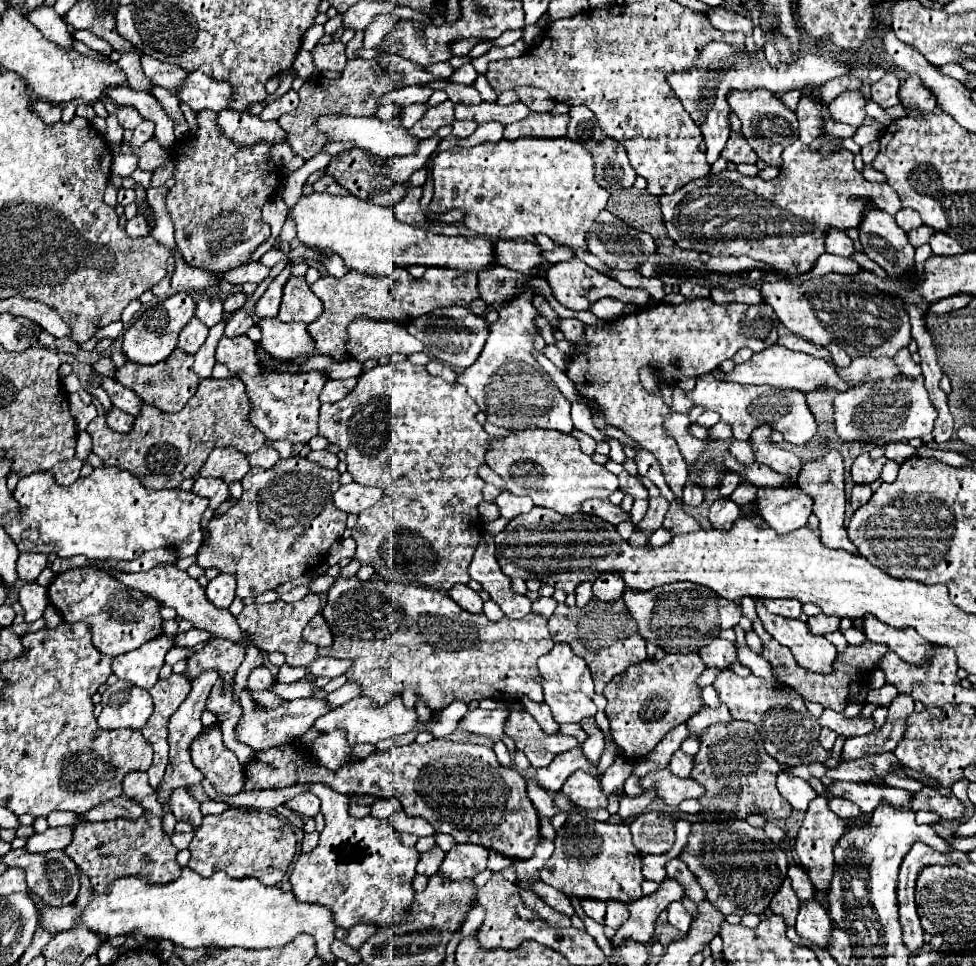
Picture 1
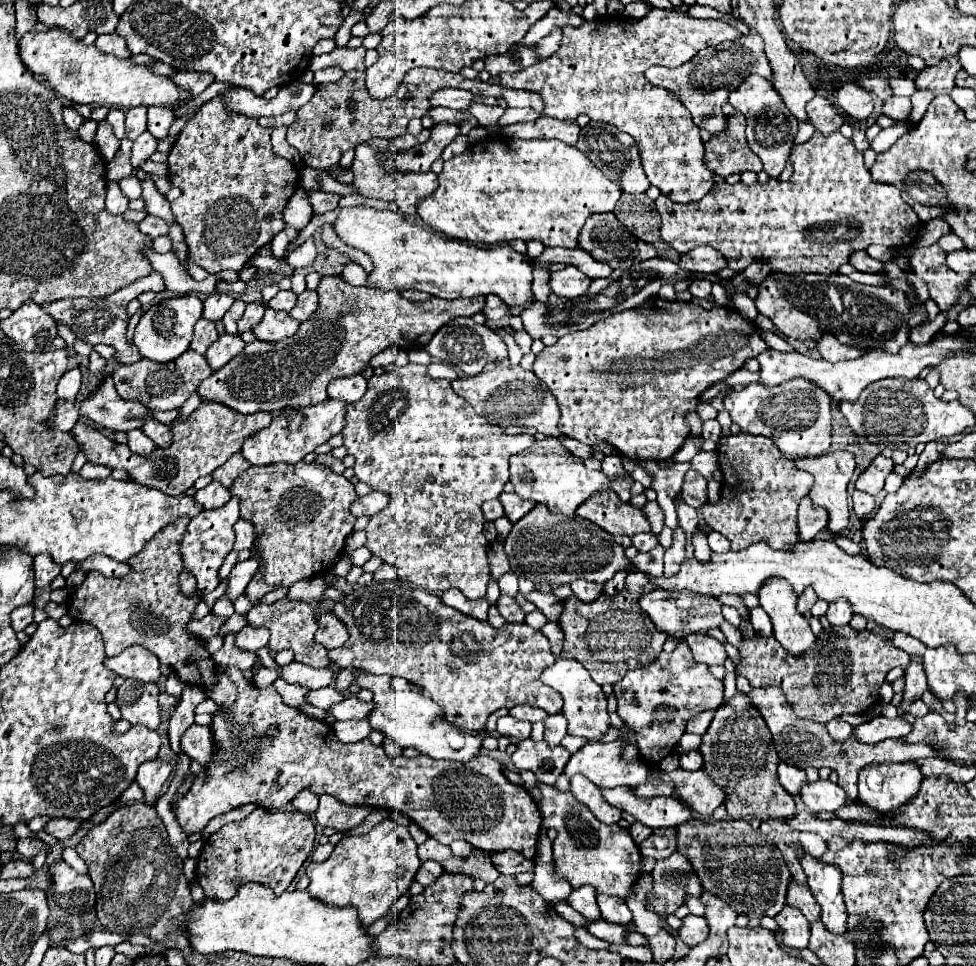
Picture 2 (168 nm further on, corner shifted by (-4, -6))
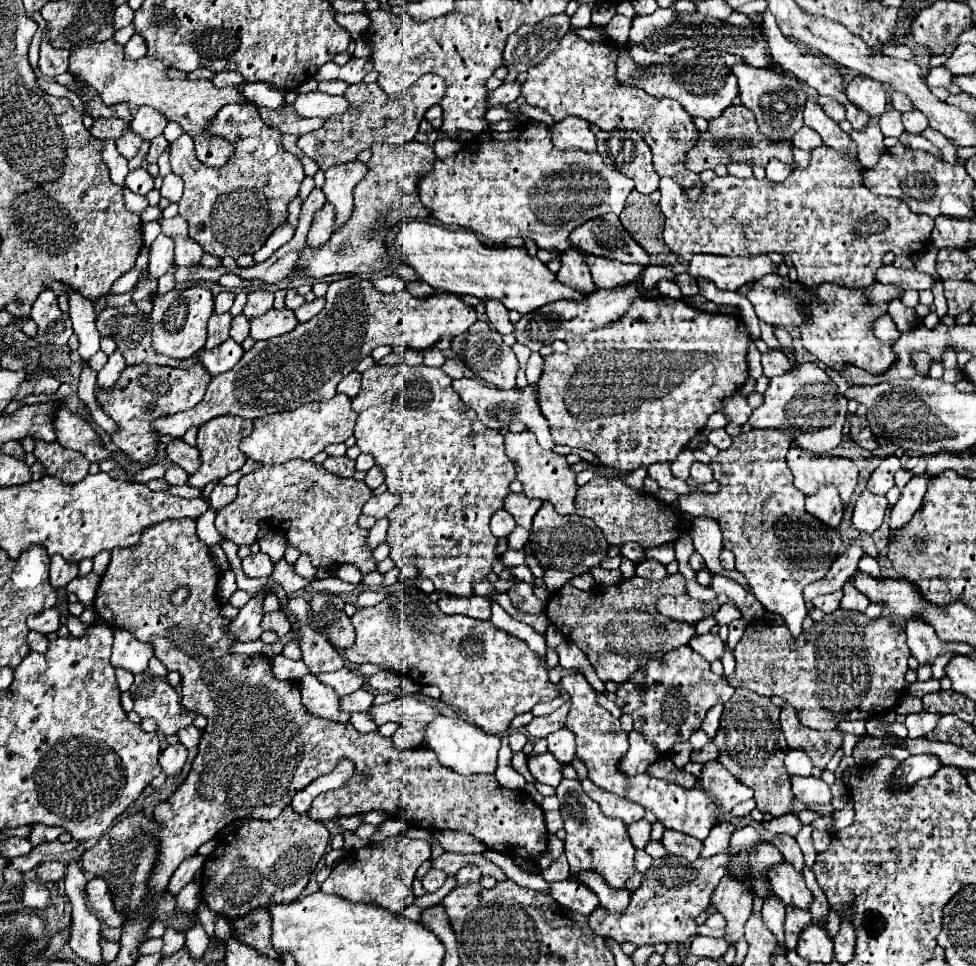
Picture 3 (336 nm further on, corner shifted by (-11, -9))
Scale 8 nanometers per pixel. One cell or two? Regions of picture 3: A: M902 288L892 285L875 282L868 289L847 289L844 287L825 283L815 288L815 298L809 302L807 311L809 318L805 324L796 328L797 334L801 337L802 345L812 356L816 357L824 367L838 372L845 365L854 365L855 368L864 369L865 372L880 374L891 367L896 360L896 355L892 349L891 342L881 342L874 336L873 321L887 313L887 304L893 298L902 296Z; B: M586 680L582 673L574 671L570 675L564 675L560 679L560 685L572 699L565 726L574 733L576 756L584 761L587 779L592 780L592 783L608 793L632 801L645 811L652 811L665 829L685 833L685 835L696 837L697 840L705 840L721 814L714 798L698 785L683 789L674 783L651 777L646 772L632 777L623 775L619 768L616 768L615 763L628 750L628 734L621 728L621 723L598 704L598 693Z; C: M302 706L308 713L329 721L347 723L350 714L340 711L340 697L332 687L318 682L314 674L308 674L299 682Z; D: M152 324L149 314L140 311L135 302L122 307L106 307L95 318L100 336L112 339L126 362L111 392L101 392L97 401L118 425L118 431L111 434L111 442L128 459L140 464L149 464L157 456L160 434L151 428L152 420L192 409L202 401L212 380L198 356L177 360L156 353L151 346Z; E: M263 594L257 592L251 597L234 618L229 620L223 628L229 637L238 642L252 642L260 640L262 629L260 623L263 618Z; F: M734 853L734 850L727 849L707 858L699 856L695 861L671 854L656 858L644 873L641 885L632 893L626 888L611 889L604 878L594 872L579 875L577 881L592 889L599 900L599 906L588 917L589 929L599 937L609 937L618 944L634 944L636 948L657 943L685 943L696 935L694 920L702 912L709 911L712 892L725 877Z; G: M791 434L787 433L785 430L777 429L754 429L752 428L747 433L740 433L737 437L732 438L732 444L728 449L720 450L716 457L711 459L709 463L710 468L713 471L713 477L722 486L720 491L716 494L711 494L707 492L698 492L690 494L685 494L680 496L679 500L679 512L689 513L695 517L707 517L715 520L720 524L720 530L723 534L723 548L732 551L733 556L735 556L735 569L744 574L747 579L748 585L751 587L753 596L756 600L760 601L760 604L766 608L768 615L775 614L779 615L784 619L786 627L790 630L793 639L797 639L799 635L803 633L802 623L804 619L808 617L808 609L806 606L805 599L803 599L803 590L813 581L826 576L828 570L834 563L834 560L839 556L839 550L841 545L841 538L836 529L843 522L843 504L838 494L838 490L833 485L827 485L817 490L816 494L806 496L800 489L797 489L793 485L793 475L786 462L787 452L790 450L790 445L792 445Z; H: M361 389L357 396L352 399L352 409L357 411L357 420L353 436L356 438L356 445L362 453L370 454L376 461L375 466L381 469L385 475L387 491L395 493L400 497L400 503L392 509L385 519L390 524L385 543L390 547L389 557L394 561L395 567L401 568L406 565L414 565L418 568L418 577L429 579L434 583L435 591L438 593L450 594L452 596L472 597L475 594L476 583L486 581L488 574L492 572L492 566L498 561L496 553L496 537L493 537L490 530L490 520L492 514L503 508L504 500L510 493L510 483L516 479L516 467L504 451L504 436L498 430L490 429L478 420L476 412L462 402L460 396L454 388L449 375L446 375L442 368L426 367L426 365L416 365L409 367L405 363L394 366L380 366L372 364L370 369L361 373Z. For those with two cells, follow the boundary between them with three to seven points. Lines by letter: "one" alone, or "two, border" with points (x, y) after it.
A: one
B: one
C: one
D: two, border (197, 359), (189, 367), (175, 367), (167, 364), (134, 364), (126, 366)
E: one
F: two, border (631, 893), (627, 907), (622, 912), (612, 912), (603, 906), (599, 906)
G: two, border (807, 496), (804, 499), (804, 508), (828, 527), (835, 530)
H: one

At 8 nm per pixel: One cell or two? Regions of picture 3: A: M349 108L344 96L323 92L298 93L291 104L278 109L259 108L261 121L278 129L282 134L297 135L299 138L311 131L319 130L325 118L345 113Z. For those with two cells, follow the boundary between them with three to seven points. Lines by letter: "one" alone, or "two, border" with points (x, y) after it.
A: two, border (291, 104), (292, 109), (300, 116), (324, 118)

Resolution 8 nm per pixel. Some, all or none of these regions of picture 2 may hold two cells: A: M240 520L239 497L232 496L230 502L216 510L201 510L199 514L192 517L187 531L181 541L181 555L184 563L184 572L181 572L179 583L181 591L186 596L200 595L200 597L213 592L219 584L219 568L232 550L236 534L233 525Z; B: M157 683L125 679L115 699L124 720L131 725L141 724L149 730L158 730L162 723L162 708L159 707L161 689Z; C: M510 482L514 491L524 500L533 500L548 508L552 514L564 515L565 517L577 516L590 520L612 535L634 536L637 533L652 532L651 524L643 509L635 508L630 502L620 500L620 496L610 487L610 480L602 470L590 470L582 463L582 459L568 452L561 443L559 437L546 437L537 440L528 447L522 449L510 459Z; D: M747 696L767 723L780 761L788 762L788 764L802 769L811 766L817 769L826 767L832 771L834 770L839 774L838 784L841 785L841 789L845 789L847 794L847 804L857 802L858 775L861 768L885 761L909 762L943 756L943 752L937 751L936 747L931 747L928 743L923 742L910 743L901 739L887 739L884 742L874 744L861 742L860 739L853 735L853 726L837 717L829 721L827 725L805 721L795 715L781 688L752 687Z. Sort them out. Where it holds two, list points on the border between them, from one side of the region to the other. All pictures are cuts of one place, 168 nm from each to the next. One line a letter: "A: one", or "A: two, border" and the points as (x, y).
A: two, border (184, 571), (188, 570), (193, 574), (198, 594)
B: one
C: two, border (609, 487), (603, 486), (590, 494), (576, 508), (576, 514)
D: two, border (826, 725), (828, 733), (837, 740), (843, 740), (852, 735)

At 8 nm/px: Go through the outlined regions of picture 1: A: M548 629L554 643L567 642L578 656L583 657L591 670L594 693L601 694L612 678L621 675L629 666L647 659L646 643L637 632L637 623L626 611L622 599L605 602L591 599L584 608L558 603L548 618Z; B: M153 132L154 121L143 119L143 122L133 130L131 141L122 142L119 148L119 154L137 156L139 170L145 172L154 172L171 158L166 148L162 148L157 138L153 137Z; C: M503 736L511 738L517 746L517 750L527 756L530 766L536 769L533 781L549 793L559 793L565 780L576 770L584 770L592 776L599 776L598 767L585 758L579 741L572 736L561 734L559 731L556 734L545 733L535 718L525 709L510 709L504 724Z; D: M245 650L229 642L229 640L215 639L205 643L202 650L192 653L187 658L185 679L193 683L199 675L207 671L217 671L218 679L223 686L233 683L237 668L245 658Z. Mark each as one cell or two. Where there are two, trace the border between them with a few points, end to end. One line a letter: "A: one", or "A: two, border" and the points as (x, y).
A: one
B: two, border (152, 137), (138, 146), (132, 146), (129, 142)
C: two, border (579, 747), (562, 751), (546, 765), (535, 768)
D: one

